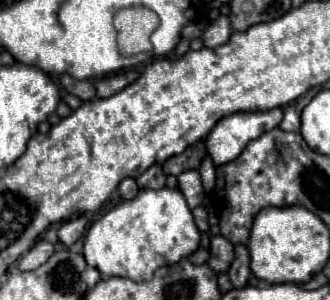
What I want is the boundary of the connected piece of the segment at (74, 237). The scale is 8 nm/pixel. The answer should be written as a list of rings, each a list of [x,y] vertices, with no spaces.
[[[84,215],[72,217],[72,219],[68,219],[68,221],[64,221],[64,223],[60,225],[60,229],[58,229],[58,239],[60,239],[66,247],[70,247],[72,243],[76,243],[76,241],[82,237],[82,233],[86,231],[86,225],[88,225],[88,219],[86,219]]]

